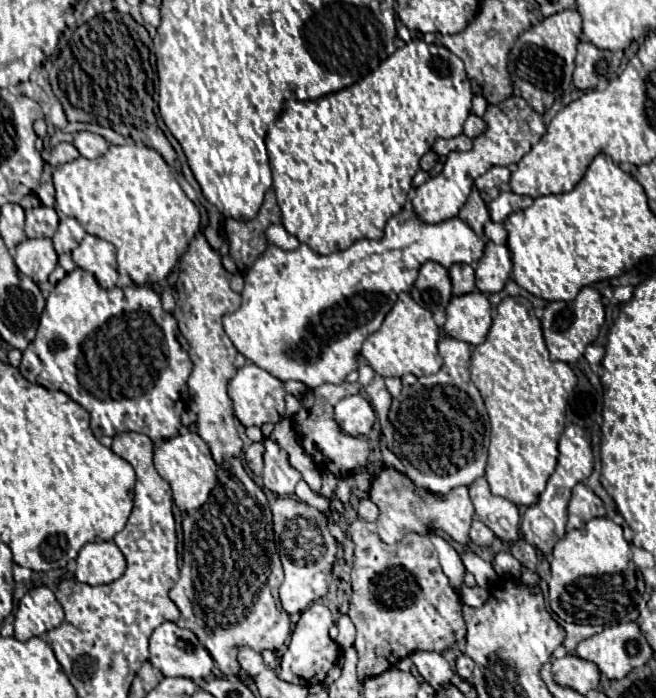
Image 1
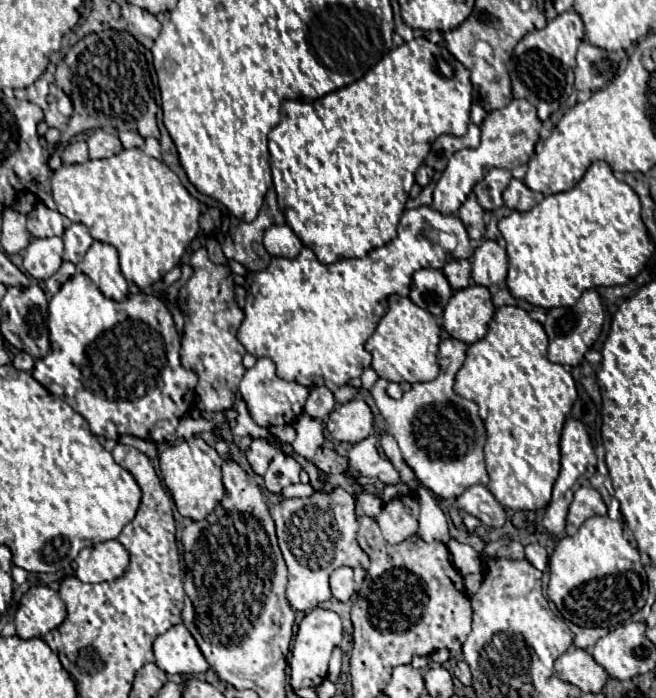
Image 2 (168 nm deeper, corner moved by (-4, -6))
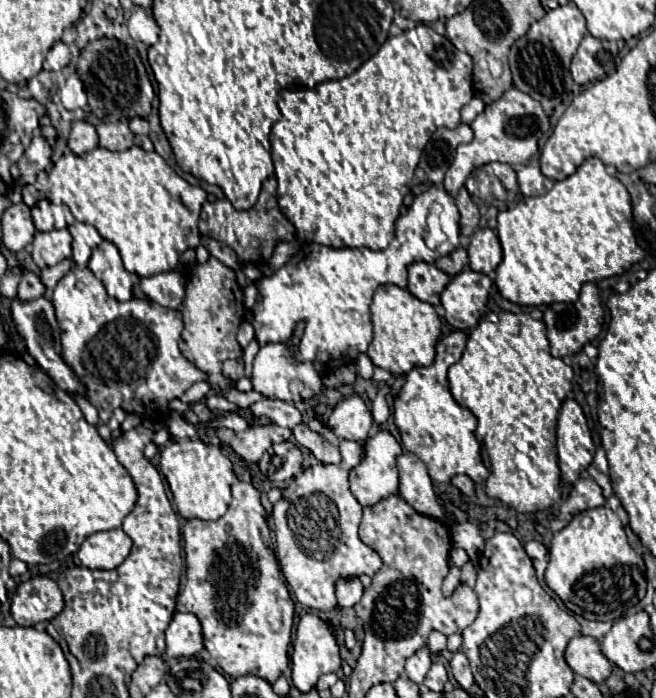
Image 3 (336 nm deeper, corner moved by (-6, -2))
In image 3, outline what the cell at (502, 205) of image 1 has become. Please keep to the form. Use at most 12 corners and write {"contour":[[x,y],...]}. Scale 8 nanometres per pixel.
{"contour":[[538,165],[518,169],[524,197],[542,195],[554,181],[542,175]]}

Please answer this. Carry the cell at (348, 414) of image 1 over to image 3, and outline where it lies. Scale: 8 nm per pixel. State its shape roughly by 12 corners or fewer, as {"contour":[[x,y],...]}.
{"contour":[[358,395],[340,401],[330,431],[348,441],[370,435],[372,413]]}

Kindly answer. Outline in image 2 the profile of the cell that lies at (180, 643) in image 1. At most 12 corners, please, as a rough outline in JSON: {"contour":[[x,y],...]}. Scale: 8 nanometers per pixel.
{"contour":[[184,625],[154,641],[154,663],[168,675],[210,669]]}

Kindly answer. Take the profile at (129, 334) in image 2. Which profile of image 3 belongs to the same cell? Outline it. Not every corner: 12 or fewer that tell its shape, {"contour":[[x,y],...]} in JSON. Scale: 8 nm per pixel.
{"contour":[[88,267],[58,281],[62,357],[100,425],[168,417],[208,379],[180,311],[120,303]]}

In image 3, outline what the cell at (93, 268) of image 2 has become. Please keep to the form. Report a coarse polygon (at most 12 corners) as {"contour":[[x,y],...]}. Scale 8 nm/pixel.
{"contour":[[110,241],[94,249],[88,267],[110,297],[132,299],[132,275]]}

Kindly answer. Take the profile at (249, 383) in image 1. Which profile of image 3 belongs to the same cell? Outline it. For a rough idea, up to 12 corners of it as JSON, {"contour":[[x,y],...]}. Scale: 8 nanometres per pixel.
{"contour":[[300,321],[284,343],[266,343],[254,359],[252,385],[264,397],[292,401],[290,383],[320,379],[296,361]]}

